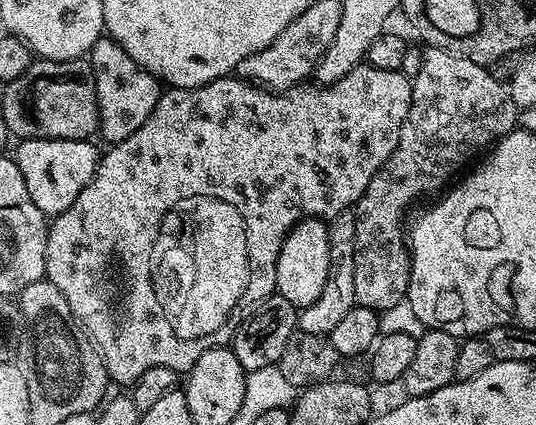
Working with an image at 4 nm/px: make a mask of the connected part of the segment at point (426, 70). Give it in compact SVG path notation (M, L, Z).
M430 48L424 50L422 72L418 72L418 76L411 79L412 99L410 108L406 112L406 120L402 124L398 144L394 152L390 152L386 164L382 164L382 168L374 172L374 180L370 180L366 192L362 192L354 207L356 220L354 296L356 305L377 312L394 308L394 304L405 301L408 296L412 263L406 241L406 218L404 222L404 213L407 212L408 205L418 201L419 198L426 197L427 194L439 195L465 169L463 166L471 158L479 159L511 130L517 129L518 107L512 99L511 89L505 83L496 80L491 75L489 67L474 64L474 60L463 58L451 49L448 50L430 50Z

